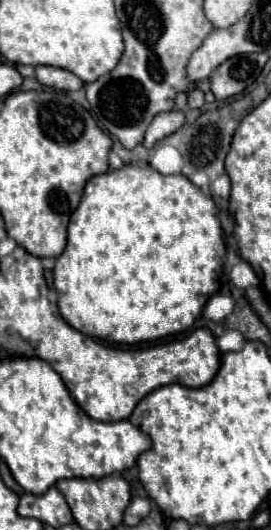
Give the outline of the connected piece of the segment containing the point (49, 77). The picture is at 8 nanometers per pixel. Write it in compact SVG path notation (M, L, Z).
M36 67L36 79L42 85L58 89L58 91L78 91L84 87L80 77L58 67Z

